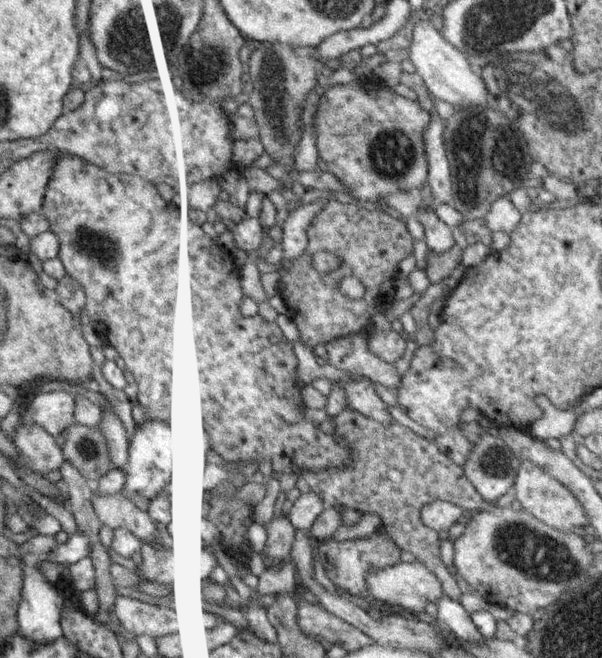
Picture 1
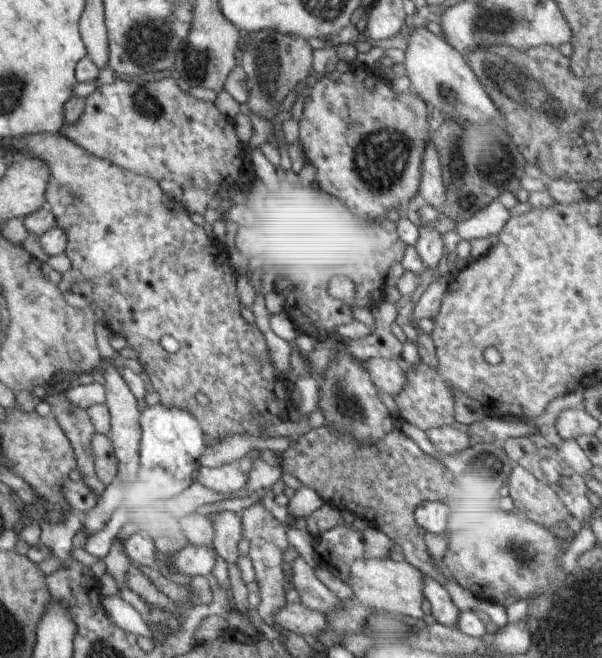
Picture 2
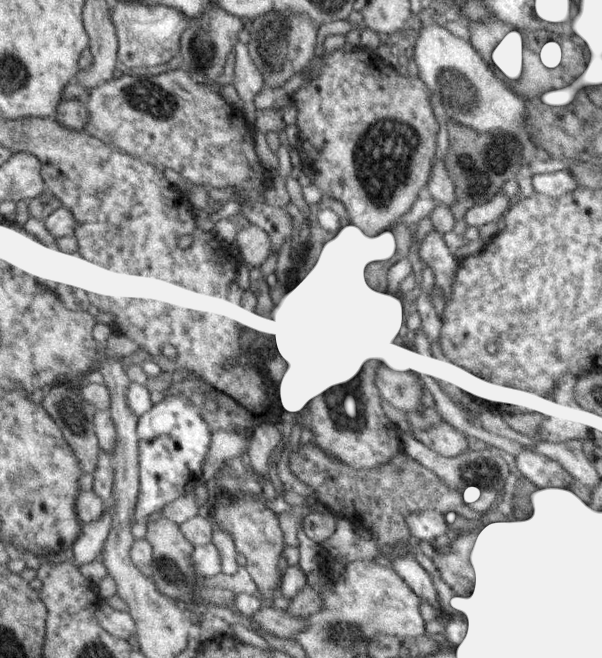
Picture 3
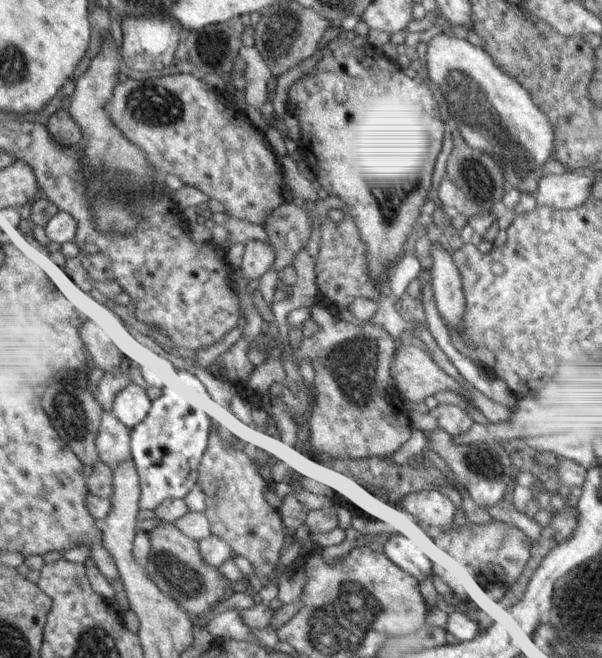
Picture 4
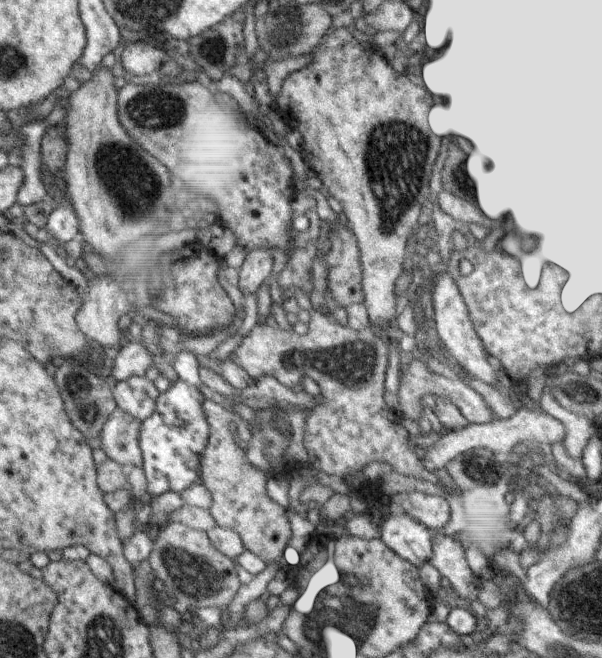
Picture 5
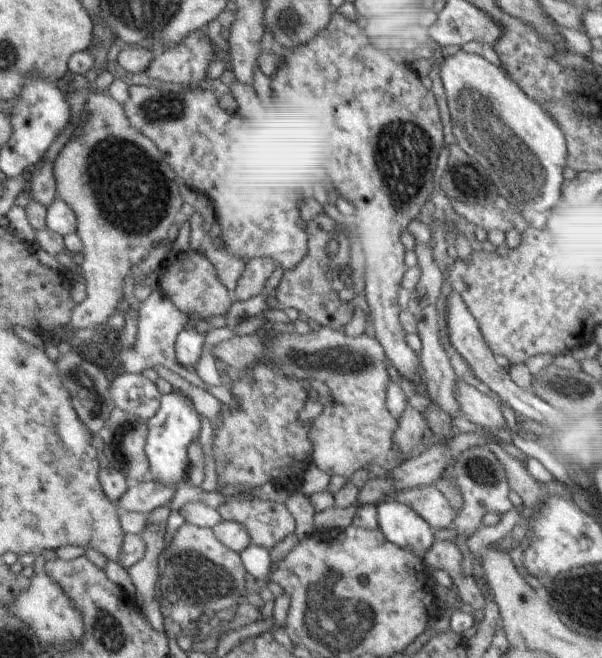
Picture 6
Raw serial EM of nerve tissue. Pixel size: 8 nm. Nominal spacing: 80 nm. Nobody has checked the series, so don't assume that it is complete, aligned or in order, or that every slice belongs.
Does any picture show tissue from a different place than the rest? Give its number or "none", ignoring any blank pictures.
none

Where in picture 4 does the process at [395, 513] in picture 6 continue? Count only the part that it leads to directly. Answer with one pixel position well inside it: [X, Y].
[406, 550]

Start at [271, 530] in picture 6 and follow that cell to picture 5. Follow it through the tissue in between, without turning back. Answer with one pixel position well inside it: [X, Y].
[240, 502]

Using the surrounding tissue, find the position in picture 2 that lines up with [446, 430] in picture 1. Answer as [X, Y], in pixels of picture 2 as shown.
[439, 431]

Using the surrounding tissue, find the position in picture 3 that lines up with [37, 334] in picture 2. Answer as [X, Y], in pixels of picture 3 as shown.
[34, 343]

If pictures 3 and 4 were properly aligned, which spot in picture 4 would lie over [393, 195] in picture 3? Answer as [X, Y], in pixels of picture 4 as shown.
[397, 193]

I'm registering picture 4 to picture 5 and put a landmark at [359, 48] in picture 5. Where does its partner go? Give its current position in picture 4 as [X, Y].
[363, 43]

